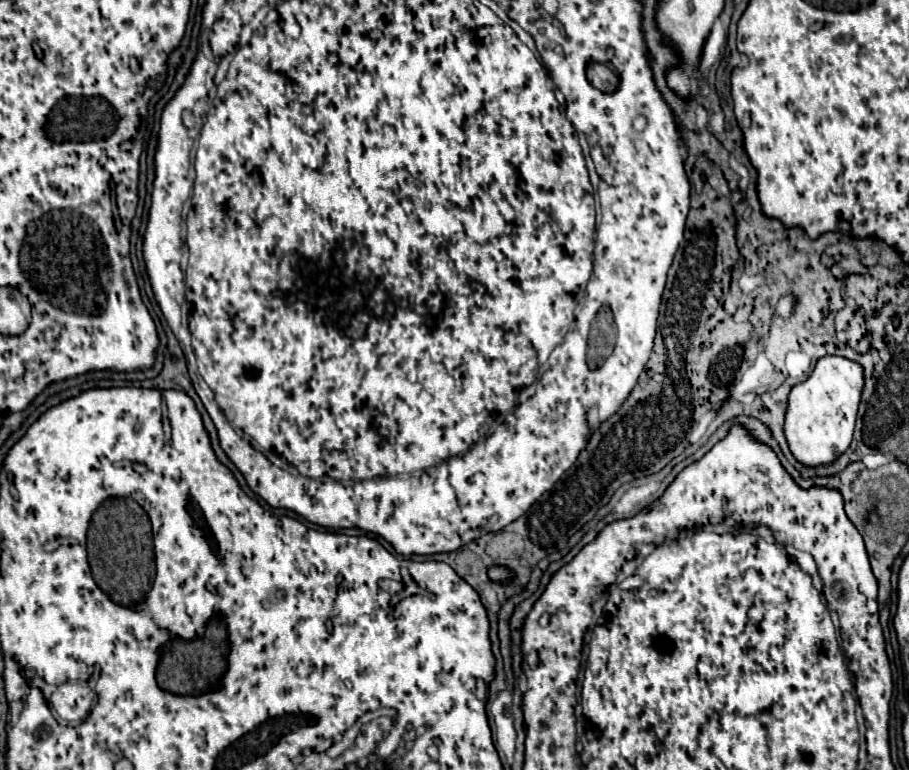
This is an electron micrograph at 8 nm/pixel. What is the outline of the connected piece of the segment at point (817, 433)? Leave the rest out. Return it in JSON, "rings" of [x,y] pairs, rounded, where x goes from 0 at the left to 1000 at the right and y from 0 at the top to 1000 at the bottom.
{"rings":[[[905,462],[899,468],[892,488],[870,504],[861,561],[877,600],[899,608],[919,600],[934,582],[949,499],[947,473],[927,462]]]}

